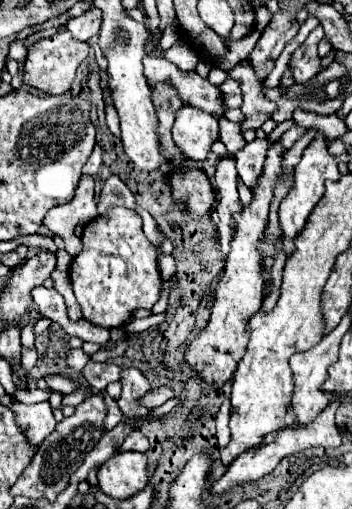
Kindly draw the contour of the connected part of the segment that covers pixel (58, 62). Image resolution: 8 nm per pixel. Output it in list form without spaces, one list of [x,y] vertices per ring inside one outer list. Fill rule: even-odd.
[[[61,32],[61,34],[55,34],[51,38],[37,40],[33,46],[29,46],[23,84],[29,88],[35,88],[39,92],[45,92],[45,94],[69,92],[73,78],[75,78],[75,70],[87,58],[89,50],[91,50],[89,44],[73,40],[73,36],[69,36],[69,32]]]

